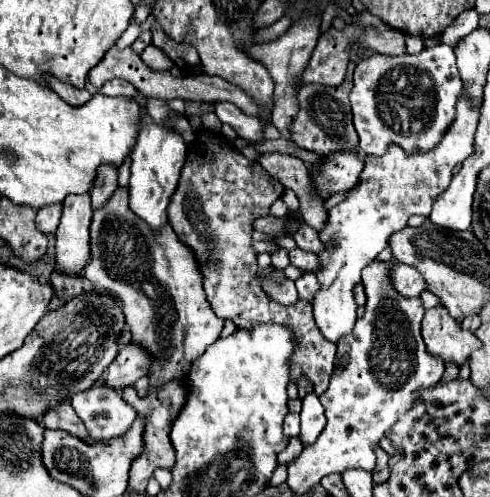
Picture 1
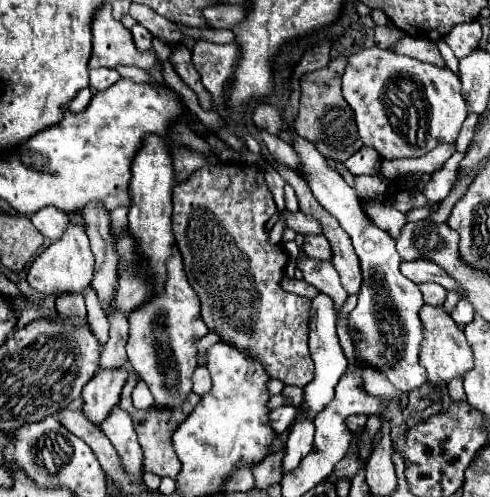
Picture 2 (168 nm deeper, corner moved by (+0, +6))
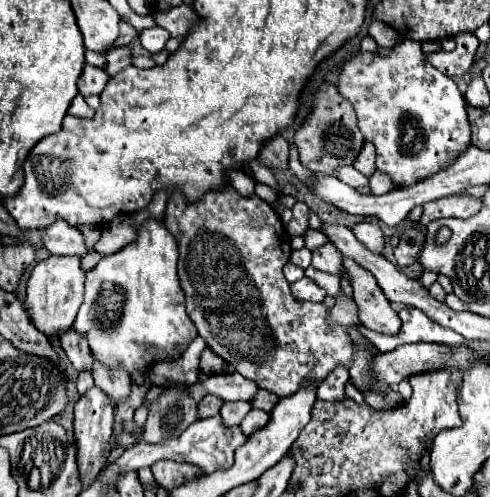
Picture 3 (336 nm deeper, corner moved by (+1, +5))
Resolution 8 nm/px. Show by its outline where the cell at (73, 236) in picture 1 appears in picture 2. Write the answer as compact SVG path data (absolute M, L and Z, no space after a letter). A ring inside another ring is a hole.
M68 225L64 237L42 251L28 269L26 281L40 295L62 295L62 293L82 293L94 275L94 255L90 249L88 235L78 225Z

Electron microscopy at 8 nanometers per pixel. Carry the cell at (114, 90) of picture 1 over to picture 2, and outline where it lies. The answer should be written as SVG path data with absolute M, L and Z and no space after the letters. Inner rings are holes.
M92 69L90 71L90 87L94 87L96 91L108 89L118 79L120 79L120 75L114 69Z

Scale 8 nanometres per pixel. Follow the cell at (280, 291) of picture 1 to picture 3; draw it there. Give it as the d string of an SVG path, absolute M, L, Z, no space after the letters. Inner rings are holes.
M301 278L291 284L291 292L297 300L309 300L309 302L323 302L325 290L317 288L317 284L309 278Z

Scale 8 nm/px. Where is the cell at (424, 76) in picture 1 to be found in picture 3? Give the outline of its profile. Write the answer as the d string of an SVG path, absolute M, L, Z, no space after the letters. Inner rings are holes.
M403 40L401 44L393 46L389 54L359 52L343 64L337 90L353 104L359 130L365 134L365 140L373 142L377 148L377 170L383 170L391 176L393 188L413 186L437 170L443 170L467 148L471 140L467 102L463 94L459 92L453 78L441 74L437 68L425 62L421 42Z

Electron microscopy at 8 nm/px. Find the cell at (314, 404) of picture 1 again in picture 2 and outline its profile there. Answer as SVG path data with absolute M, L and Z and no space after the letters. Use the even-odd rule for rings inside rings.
M308 419L298 421L292 427L290 437L286 441L286 453L282 459L282 471L284 473L290 473L292 469L296 469L300 465L300 461L310 453L312 441L314 441L314 423Z

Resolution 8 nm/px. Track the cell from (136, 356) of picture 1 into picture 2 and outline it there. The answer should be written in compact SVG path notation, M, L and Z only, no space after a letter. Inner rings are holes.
M114 369L114 371L98 371L82 389L84 399L84 415L96 427L110 415L110 411L120 403L120 391L126 383L128 371Z

